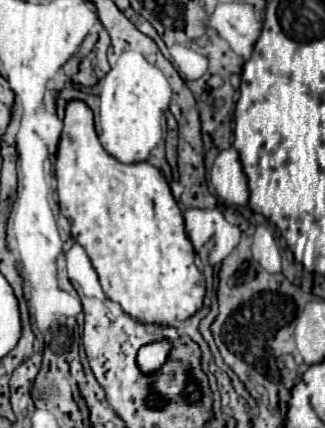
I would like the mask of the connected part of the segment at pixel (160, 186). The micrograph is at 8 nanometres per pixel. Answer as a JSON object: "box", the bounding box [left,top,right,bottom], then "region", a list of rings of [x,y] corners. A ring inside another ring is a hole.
{"box":[54,100,206,326],"region":[[[70,100],[66,104],[64,130],[58,142],[54,168],[60,212],[70,222],[74,240],[88,252],[104,294],[118,302],[126,314],[146,322],[164,326],[174,320],[190,318],[202,306],[206,284],[202,272],[194,264],[194,248],[184,230],[182,210],[174,200],[164,174],[148,162],[120,164],[112,158],[98,140],[90,106],[82,100]]]}

